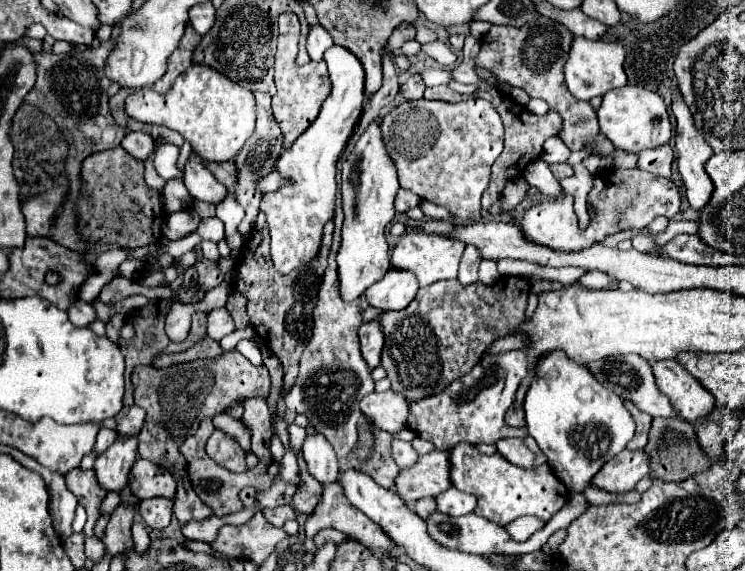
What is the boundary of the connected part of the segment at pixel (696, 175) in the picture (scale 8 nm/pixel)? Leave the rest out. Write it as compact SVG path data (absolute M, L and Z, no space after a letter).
M679 91L673 95L671 109L673 109L675 119L677 119L677 127L675 127L675 131L677 131L677 135L675 135L675 147L677 147L679 173L681 173L681 177L683 177L685 189L687 189L685 195L687 195L687 201L689 201L691 209L701 211L701 209L707 205L707 201L711 199L711 193L713 193L713 181L711 181L711 177L709 177L707 171L705 171L705 163L707 163L707 159L713 155L713 151L711 151L711 147L707 145L707 141L699 135L699 131L695 129L695 125L693 125L693 117L691 117L687 105L683 103Z

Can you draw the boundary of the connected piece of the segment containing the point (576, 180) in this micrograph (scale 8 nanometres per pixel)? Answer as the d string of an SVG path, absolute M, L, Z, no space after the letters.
M587 144L584 149L571 153L567 163L572 166L574 175L559 181L563 191L573 193L573 197L575 197L575 213L579 217L579 225L581 227L585 227L587 221L589 221L585 201L587 201L587 193L591 191L591 185L593 185L593 175L585 169L581 162L586 156L593 154L592 150L592 145Z

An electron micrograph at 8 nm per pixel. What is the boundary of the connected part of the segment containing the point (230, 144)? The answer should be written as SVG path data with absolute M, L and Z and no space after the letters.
M195 63L177 77L167 95L159 95L153 89L133 91L125 101L125 111L137 121L179 131L205 161L233 159L255 129L255 95L215 73L215 69Z

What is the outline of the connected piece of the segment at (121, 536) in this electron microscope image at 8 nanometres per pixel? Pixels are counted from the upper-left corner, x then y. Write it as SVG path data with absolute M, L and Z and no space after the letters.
M121 503L111 513L111 519L105 527L105 535L101 539L105 543L109 555L123 553L125 549L129 549L133 545L133 539L131 539L133 517L135 517L135 505L131 505L131 503L127 503L127 505Z

